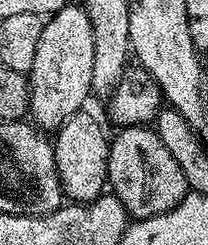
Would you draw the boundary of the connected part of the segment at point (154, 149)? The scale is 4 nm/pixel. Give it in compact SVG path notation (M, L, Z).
M130 125L122 128L118 137L114 136L109 143L109 180L108 188L112 196L123 203L125 212L130 218L154 217L171 211L184 199L187 186L179 163L163 147L156 128L144 125Z

